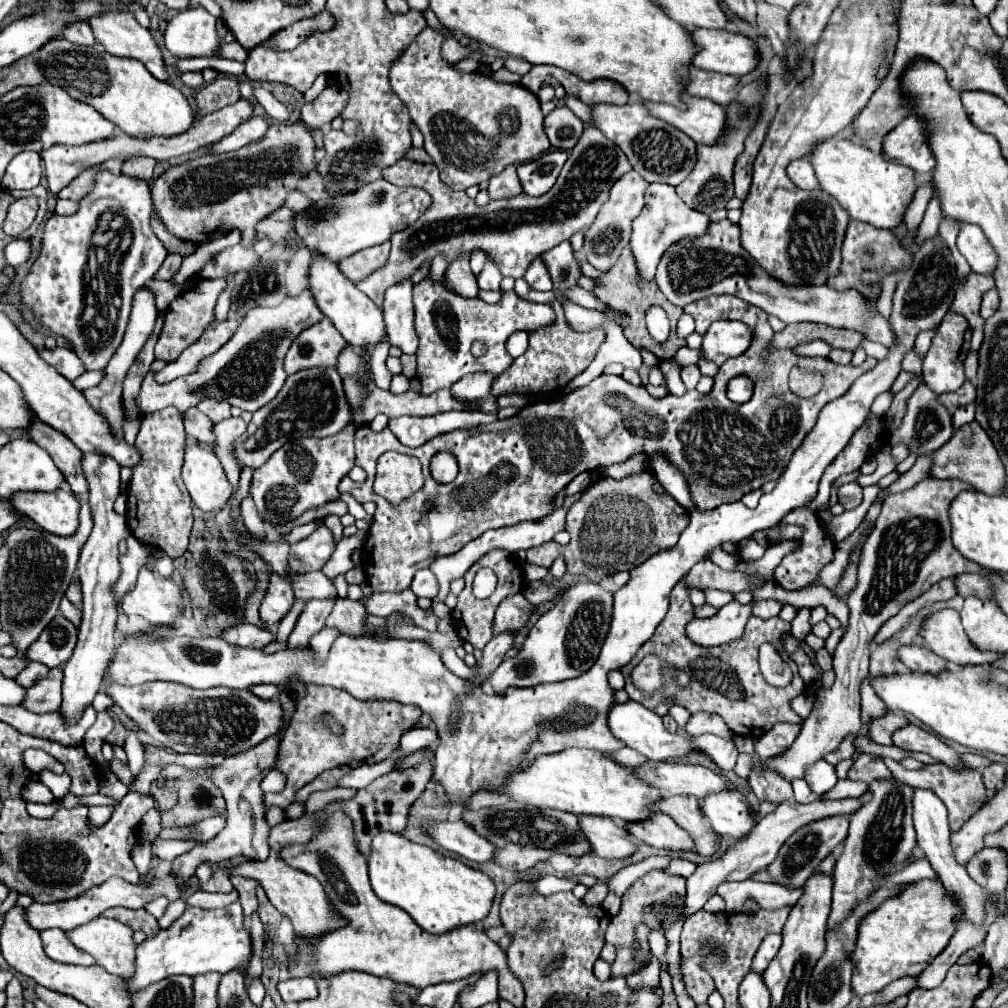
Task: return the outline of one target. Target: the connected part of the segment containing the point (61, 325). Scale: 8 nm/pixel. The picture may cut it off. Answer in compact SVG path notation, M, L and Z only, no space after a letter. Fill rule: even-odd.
M99 169L95 173L95 183L93 189L79 199L79 209L71 216L61 216L53 214L47 219L45 233L41 241L39 253L31 261L31 269L21 281L21 303L23 307L31 309L35 319L47 327L55 337L63 337L71 343L73 351L77 357L83 361L87 371L99 371L103 369L117 347L121 345L125 325L129 321L129 311L131 311L131 299L139 287L143 287L157 269L161 267L167 249L165 245L155 237L153 229L149 227L151 221L151 189L149 181L141 181L137 177L125 177L123 173L111 173L105 169ZM103 211L115 211L121 213L129 225L131 225L131 243L127 249L119 245L105 245L105 251L93 251L93 233L97 227L97 219Z

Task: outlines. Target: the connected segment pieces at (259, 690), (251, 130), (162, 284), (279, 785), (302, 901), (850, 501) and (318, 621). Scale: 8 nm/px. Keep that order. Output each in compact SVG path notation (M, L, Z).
M253 685L253 689L249 689L249 691L261 699L273 699L281 693L281 689L277 685Z
M251 117L249 121L243 121L233 133L229 133L229 137L223 137L221 141L215 141L213 145L209 145L209 153L211 155L217 155L217 153L223 153L223 151L237 151L241 149L243 145L249 145L257 139L261 139L269 129L269 123L265 117Z
M155 279L155 283L147 283L147 287L151 291L155 291L157 295L157 307L161 313L167 311L167 307L171 305L171 301L181 293L181 285L179 283L173 283L173 281L159 281Z
M269 771L263 779L261 779L261 789L263 791L281 791L283 789L283 785L285 785L285 775L283 773L279 773L279 771Z
M271 849L267 861L261 861L261 863L237 863L237 865L229 865L225 867L231 875L243 875L243 877L249 877L249 879L255 879L267 893L269 901L283 913L291 919L293 927L295 927L295 935L301 935L301 937L317 937L317 933L325 933L327 929L335 929L337 925L345 925L345 921L333 913L331 909L331 903L327 899L327 893L325 889L321 887L321 883L309 875L309 873L301 873L297 869L293 869L291 865L285 863L285 859L279 857L279 851L277 849Z
M857 482L843 485L838 491L839 503L843 503L845 509L855 509L863 499L863 489Z
M331 599L307 601L303 613L297 619L297 625L295 625L293 633L289 635L287 649L307 649L309 647L309 639L323 629L325 619L331 613L331 609L333 609L333 601Z

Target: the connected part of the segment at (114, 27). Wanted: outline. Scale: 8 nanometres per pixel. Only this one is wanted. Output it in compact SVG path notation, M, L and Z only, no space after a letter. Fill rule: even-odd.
M125 9L107 11L107 13L101 13L97 17L91 17L89 19L89 25L93 29L97 47L101 47L103 51L107 51L111 55L117 55L117 57L139 59L157 79L161 79L161 81L167 81L169 79L169 75L165 71L165 65L163 65L163 59L161 59L161 51L159 51L153 35L151 35L151 31L145 29L145 27L141 27L137 23L137 19L133 17L133 13L129 13Z

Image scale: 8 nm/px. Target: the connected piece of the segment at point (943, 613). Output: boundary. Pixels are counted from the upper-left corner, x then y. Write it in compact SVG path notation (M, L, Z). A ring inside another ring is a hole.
M941 609L933 615L927 615L921 623L919 635L923 645L927 645L935 655L957 665L985 665L997 659L997 653L979 651L971 645L955 609Z

